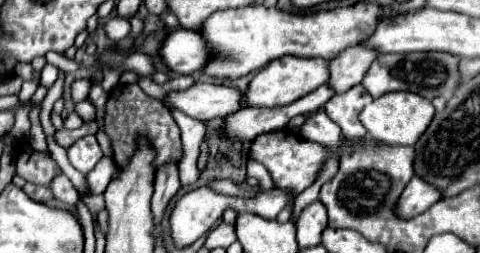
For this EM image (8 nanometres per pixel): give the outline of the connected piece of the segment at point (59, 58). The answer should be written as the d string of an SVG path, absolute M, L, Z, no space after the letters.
M50 51L45 55L47 63L50 63L61 69L65 73L75 72L79 68L79 64L74 59L68 59L61 53Z

